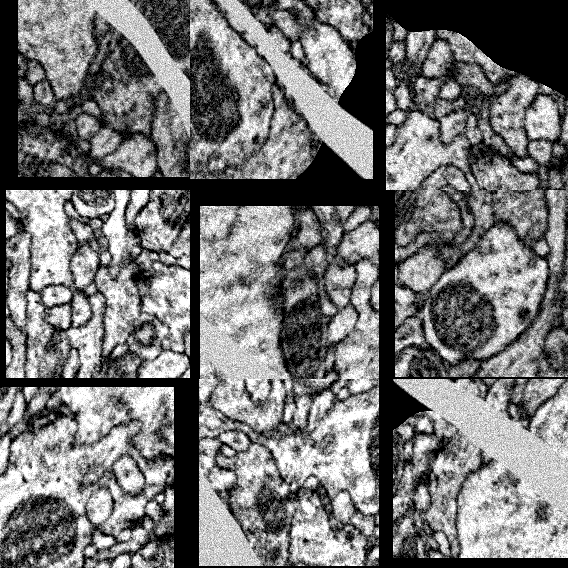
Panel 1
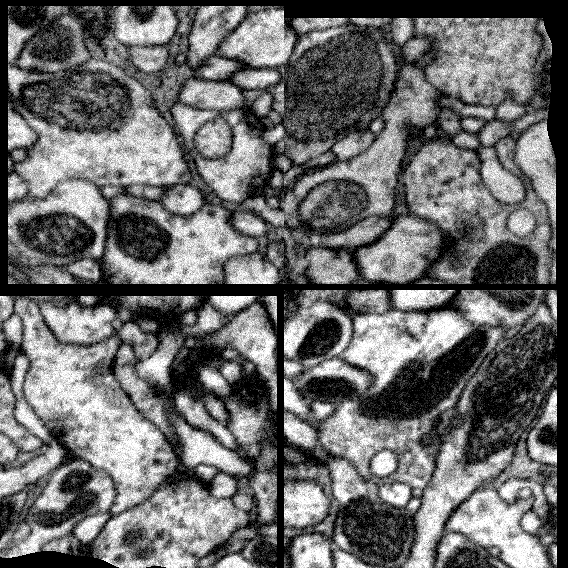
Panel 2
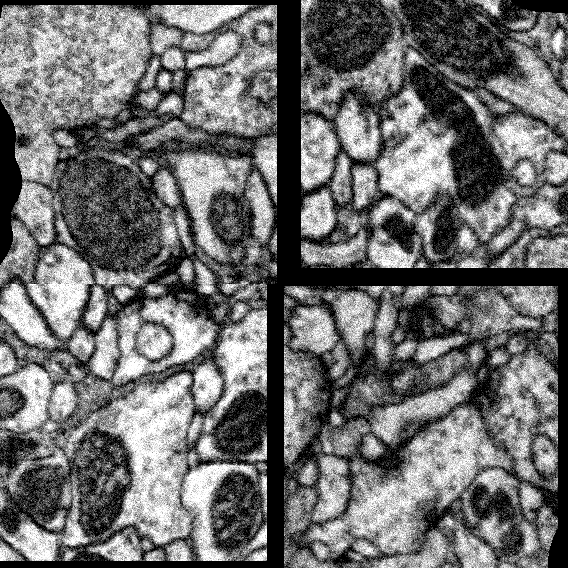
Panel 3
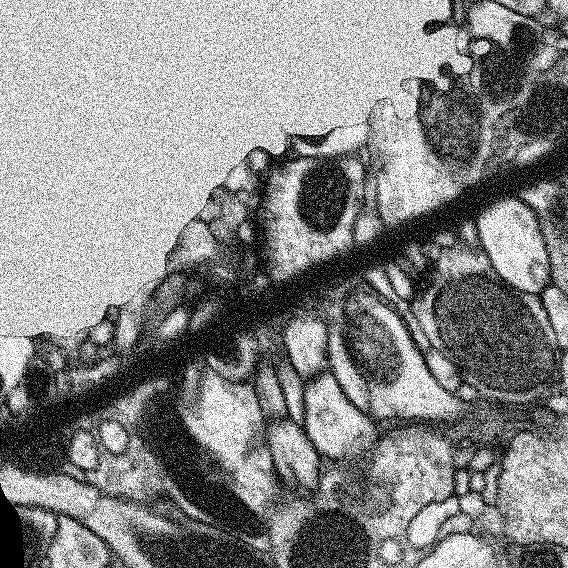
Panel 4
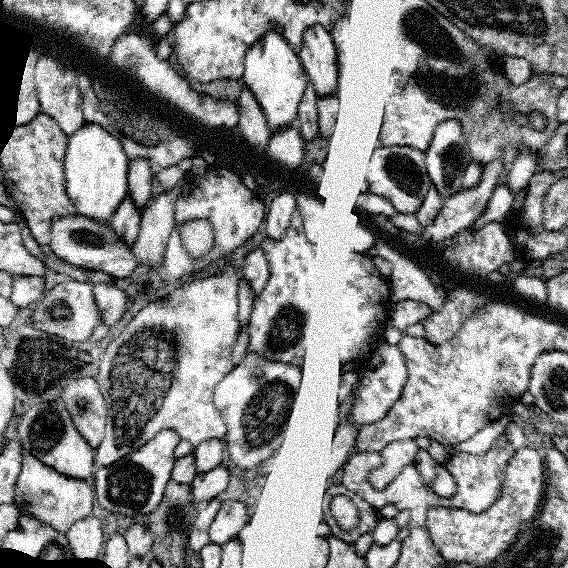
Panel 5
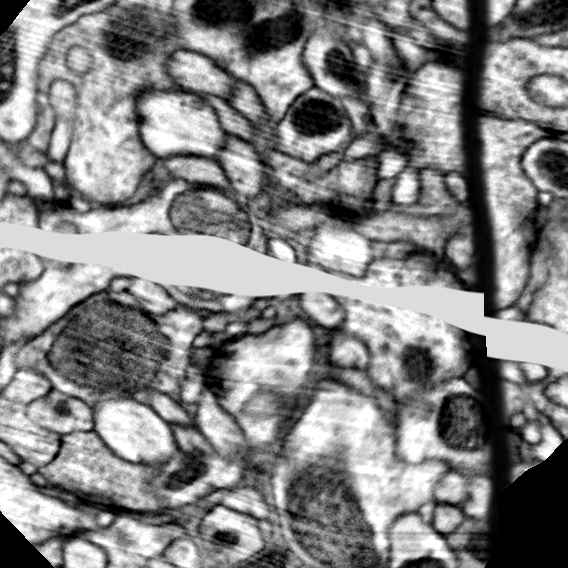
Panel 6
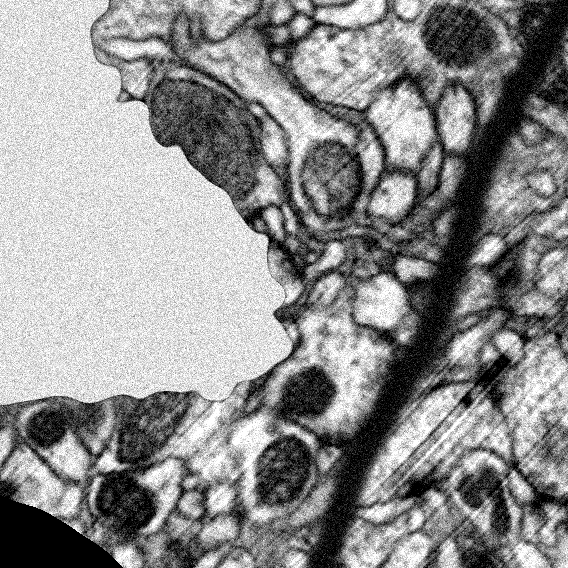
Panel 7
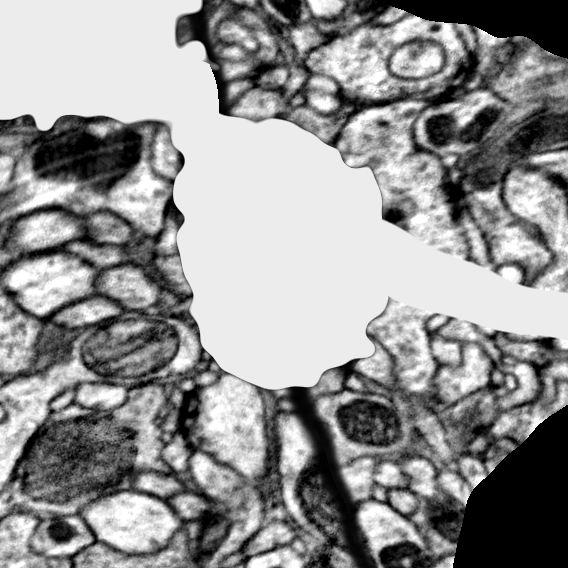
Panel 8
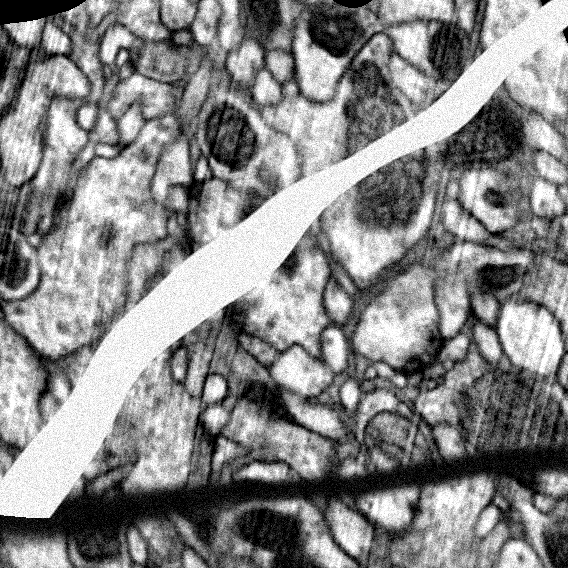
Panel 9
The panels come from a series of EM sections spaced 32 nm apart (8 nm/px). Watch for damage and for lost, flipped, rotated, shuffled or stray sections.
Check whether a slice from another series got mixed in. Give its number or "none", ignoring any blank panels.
1

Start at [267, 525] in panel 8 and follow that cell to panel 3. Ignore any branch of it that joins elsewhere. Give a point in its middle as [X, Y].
[63, 401]

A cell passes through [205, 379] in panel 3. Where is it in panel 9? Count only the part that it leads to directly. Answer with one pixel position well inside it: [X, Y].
[338, 305]

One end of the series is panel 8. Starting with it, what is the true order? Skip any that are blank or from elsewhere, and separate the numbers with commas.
8, 9, 6, 5, 7, 2, 4, 3

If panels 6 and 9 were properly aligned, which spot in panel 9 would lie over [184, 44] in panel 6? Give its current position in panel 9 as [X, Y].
[346, 560]

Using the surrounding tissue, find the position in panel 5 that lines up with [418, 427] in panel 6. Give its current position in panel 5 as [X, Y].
[243, 380]

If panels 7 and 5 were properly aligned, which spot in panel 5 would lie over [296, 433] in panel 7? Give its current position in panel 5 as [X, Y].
[279, 374]

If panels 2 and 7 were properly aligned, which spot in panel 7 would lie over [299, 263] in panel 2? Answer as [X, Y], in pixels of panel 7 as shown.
[377, 228]

